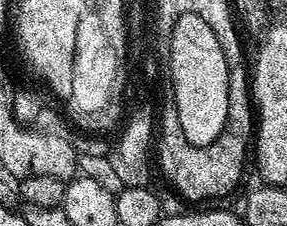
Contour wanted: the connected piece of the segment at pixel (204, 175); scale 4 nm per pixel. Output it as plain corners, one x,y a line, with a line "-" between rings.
233,70
233,105
227,112
233,114
233,136
227,136
227,144
207,144
195,150
181,150
181,158
165,158
160,173
185,198
201,204
204,198
221,198
229,194
241,182
245,170
245,157
251,154
251,139
255,134
255,106
251,101
251,78
241,78
241,70

